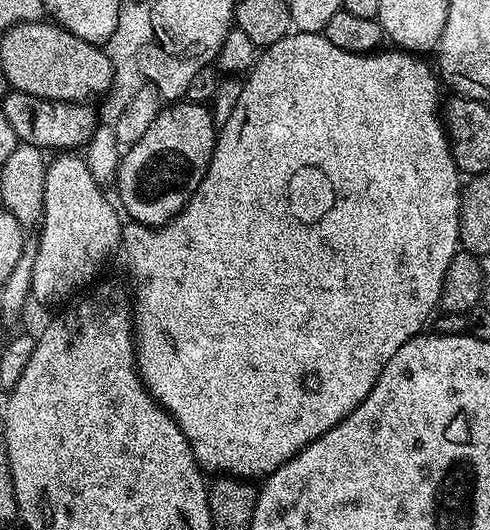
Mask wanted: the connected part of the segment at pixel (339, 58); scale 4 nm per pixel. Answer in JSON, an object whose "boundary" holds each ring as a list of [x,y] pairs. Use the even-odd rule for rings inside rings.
{"boundary":[[[301,31],[289,33],[284,38],[274,41],[274,45],[263,48],[258,58],[252,65],[251,71],[247,72],[243,80],[241,96],[230,121],[218,128],[216,147],[212,150],[212,160],[208,166],[208,172],[202,177],[198,189],[190,197],[190,201],[176,214],[175,219],[164,224],[162,227],[146,227],[144,237],[138,233],[122,233],[122,243],[128,247],[128,263],[132,266],[132,275],[136,278],[136,291],[134,287],[134,338],[136,341],[136,366],[140,368],[140,377],[144,381],[144,388],[161,403],[168,412],[176,419],[177,425],[182,429],[184,436],[192,442],[192,452],[201,468],[209,472],[220,471],[221,476],[260,481],[272,475],[286,461],[293,459],[306,445],[313,443],[322,433],[334,429],[343,419],[354,410],[356,406],[374,389],[382,369],[406,345],[408,339],[425,330],[424,322],[432,315],[432,310],[440,307],[440,294],[446,277],[446,271],[450,269],[450,261],[454,261],[460,246],[460,208],[462,206],[462,172],[456,166],[453,148],[450,146],[450,135],[446,130],[445,120],[441,115],[442,100],[440,101],[439,78],[420,60],[421,56],[409,53],[404,49],[391,49],[384,51],[377,49],[371,53],[362,51],[347,51],[338,49],[338,45],[330,45],[330,41],[323,33]]]}

